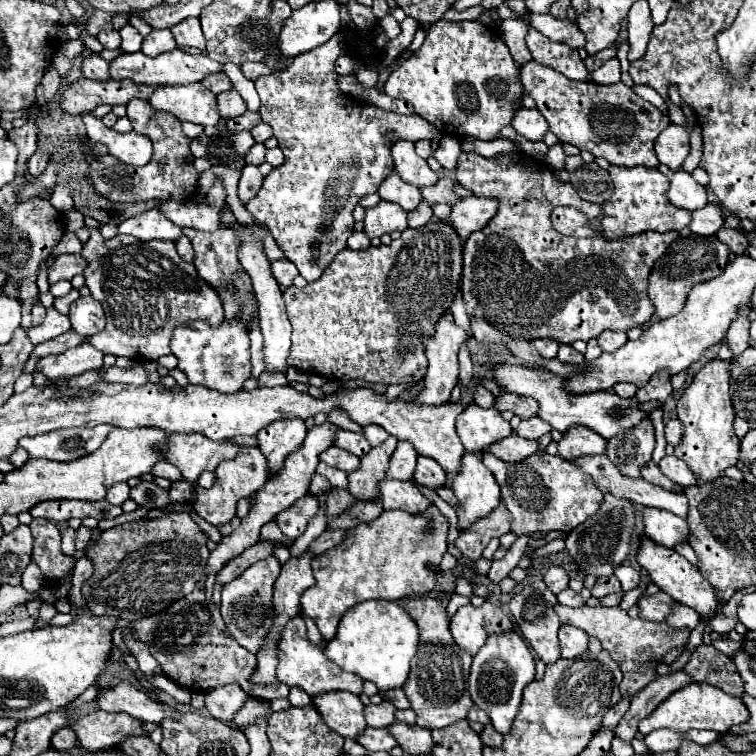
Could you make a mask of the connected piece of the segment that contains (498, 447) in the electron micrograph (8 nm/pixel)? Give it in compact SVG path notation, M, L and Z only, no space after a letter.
M510 434L498 442L494 442L488 452L492 452L494 456L506 460L506 462L520 462L524 458L528 458L530 454L540 450L540 442L534 440L530 442L528 438L518 438L516 434Z

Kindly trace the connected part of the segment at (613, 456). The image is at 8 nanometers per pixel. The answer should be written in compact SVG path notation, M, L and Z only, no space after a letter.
M646 420L630 430L624 430L616 438L610 438L606 456L622 474L630 478L642 478L640 470L642 466L646 466L646 462L650 462L652 450L654 450L654 428Z

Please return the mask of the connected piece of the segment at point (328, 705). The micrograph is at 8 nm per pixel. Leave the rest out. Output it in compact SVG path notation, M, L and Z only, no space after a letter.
M330 692L312 698L312 704L322 714L324 722L338 732L342 738L358 740L362 730L368 728L366 718L362 714L364 704L358 696L350 692Z

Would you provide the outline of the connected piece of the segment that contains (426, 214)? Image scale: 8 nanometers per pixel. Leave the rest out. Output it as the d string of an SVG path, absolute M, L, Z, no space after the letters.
M422 200L422 202L418 204L418 210L408 212L408 226L410 226L410 228L424 226L424 224L430 222L430 218L432 218L432 206L430 206L426 200Z

